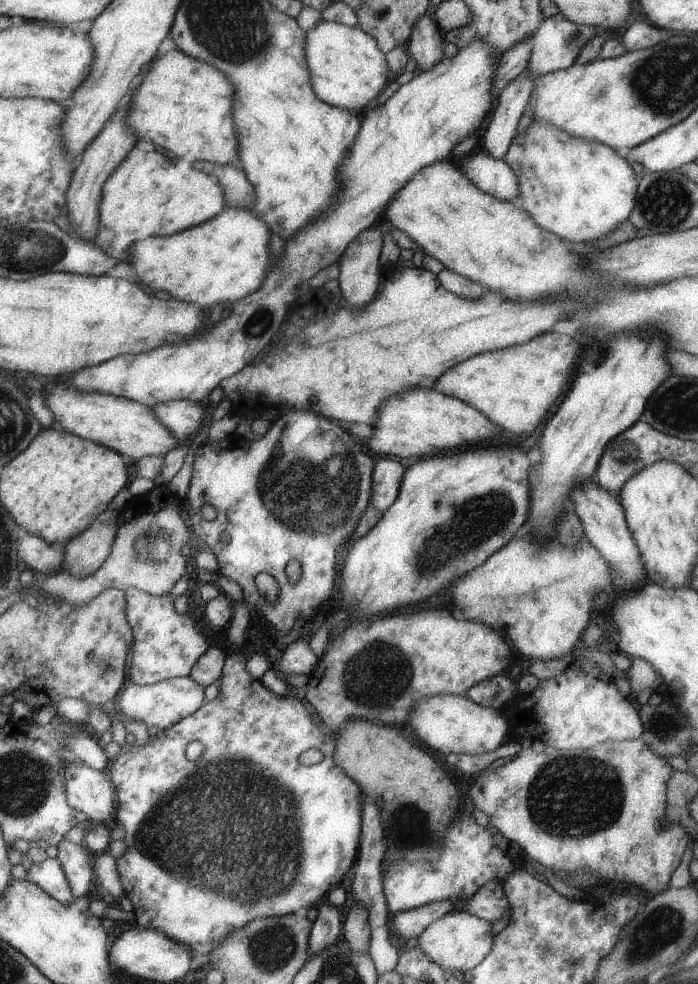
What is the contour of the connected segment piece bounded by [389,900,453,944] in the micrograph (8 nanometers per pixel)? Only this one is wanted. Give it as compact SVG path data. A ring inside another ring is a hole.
M437 901L411 910L390 914L389 927L392 933L403 944L405 941L417 938L431 922L451 912L453 902Z

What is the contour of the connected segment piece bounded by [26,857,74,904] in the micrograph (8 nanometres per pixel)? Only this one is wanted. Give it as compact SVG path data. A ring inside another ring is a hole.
M47 857L41 863L32 864L26 878L60 903L69 904L74 900L60 862L55 858Z

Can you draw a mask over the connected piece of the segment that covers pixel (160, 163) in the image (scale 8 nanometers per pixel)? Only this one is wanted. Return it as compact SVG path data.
M134 146L103 182L99 228L93 243L117 262L126 262L129 244L149 236L178 233L217 216L223 209L223 191L215 178L159 150L146 152Z

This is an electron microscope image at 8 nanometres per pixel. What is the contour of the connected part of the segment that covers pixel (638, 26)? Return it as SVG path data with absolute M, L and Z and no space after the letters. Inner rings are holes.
M630 20L619 34L627 52L641 50L653 46L661 40L667 40L671 34L675 35L675 31L662 29L654 24L650 26L645 22Z

